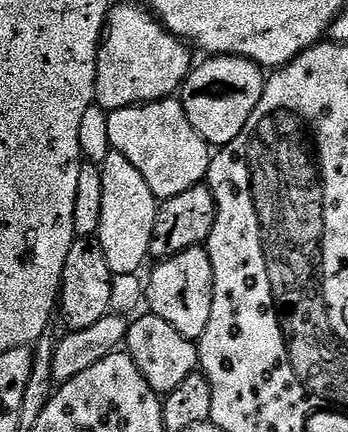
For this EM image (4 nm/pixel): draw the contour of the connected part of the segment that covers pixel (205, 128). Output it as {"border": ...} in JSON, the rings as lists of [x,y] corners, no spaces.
{"border":[[[213,56],[205,61],[205,64],[197,63],[189,72],[178,96],[186,110],[186,118],[190,118],[190,126],[194,126],[198,134],[202,134],[209,146],[223,146],[234,142],[234,138],[242,134],[242,126],[250,122],[250,114],[254,114],[254,106],[258,106],[258,98],[262,98],[266,72],[253,60],[241,56]]]}

